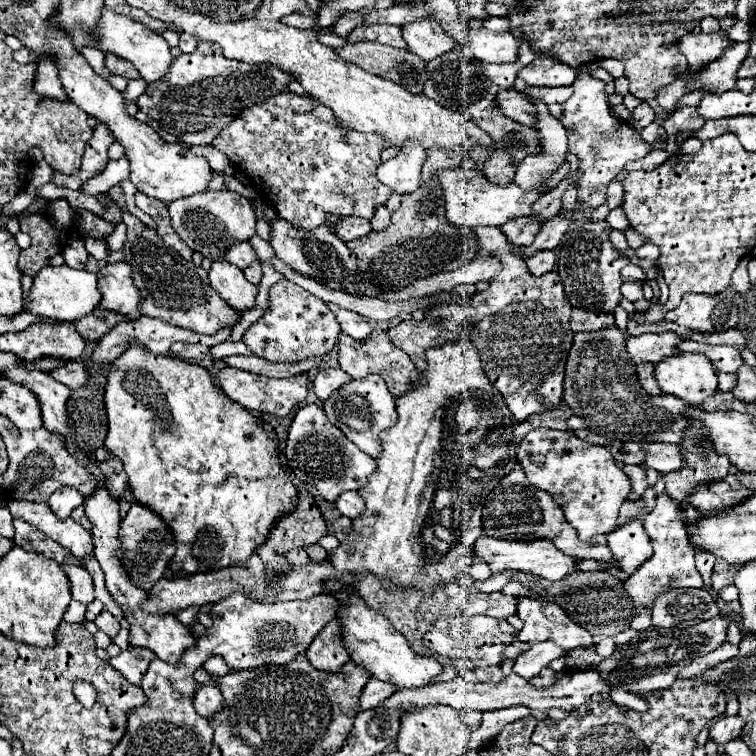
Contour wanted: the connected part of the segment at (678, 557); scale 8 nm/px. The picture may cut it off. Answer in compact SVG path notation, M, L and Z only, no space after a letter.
M660 495L656 497L654 511L644 519L644 529L650 535L654 555L624 581L624 589L628 591L628 597L632 599L634 609L632 609L632 615L626 619L626 625L620 631L630 629L630 619L638 617L638 609L642 607L652 609L660 593L666 593L668 589L674 589L674 587L696 587L696 589L704 587L704 581L694 565L694 551L690 543L686 541L686 527L684 527L684 521L680 519L680 513L682 511L668 495Z

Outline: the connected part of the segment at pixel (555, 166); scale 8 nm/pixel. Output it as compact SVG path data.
M532 99L536 105L536 135L540 137L540 153L528 155L516 175L514 183L522 189L540 189L540 193L548 193L552 187L546 187L544 181L550 179L566 161L568 153L568 137L564 125L550 115L548 105L540 99Z

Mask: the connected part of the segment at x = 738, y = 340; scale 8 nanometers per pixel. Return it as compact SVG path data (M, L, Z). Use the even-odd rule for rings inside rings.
M660 321L660 323L668 323L670 325L668 331L680 333L680 337L690 337L698 343L730 345L730 347L736 347L738 351L742 351L746 347L746 337L738 329L728 329L728 331L720 331L720 333L696 333L696 331L690 331L690 329L680 329L680 325L672 325L670 321Z

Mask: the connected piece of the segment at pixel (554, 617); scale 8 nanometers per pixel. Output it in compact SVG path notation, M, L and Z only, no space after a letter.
M518 597L516 613L524 621L524 627L518 633L520 641L524 643L534 645L550 639L572 651L594 641L594 637L586 629L576 625L556 603L532 597Z

